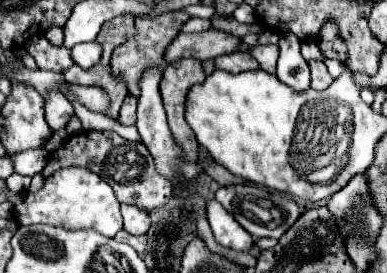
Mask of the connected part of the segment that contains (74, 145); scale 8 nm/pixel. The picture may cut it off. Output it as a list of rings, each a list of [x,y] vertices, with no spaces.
[[[103,130],[103,132],[81,132],[77,136],[69,136],[69,140],[59,148],[57,152],[49,154],[49,162],[43,168],[45,178],[51,176],[55,170],[65,168],[65,166],[85,166],[91,172],[99,174],[115,192],[117,200],[123,204],[133,204],[145,212],[151,212],[157,206],[167,204],[167,200],[173,194],[171,182],[161,176],[155,168],[155,160],[149,154],[149,150],[143,144],[137,142],[127,142],[113,130]]]

